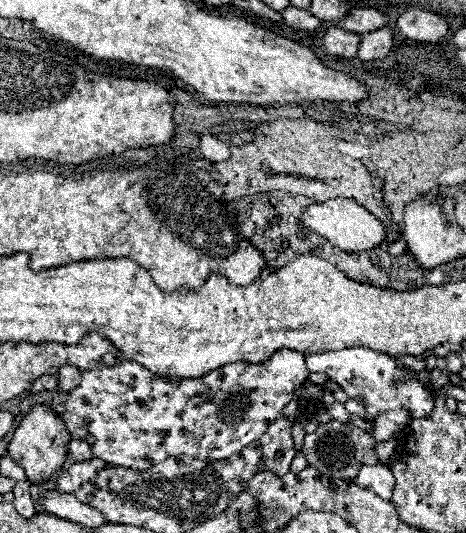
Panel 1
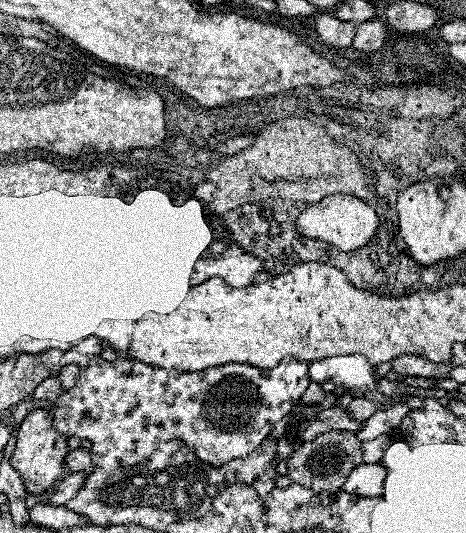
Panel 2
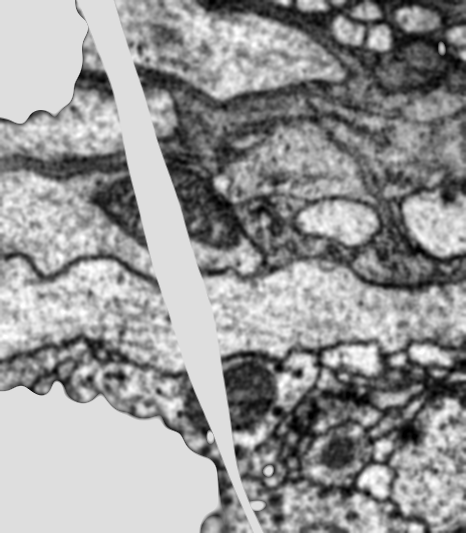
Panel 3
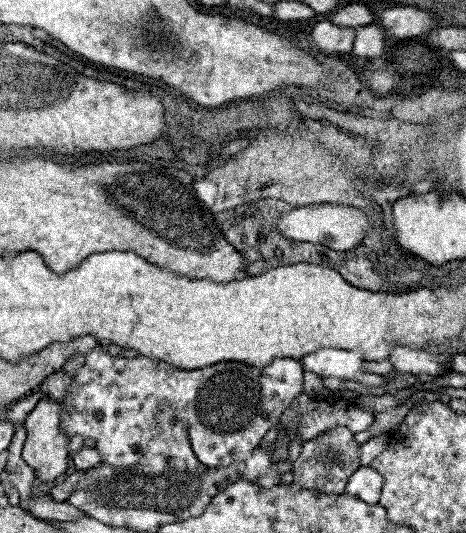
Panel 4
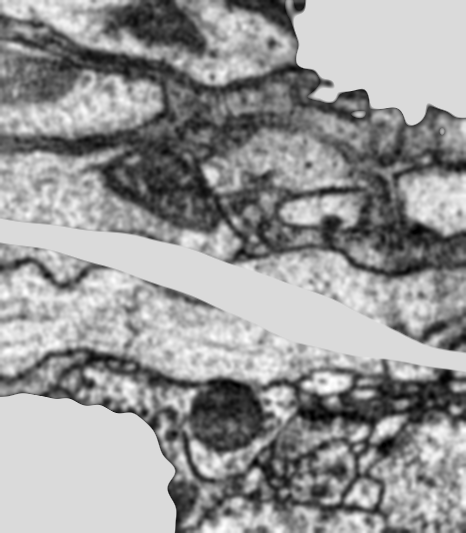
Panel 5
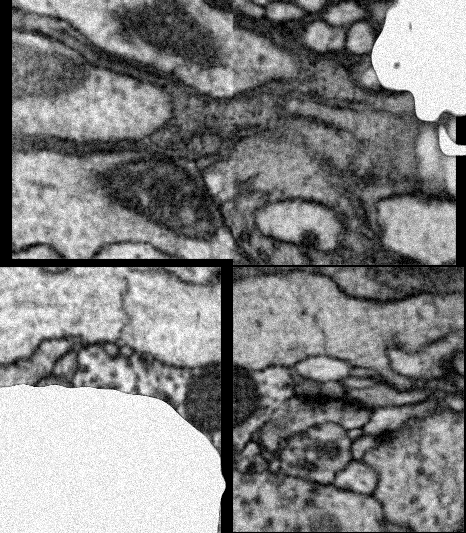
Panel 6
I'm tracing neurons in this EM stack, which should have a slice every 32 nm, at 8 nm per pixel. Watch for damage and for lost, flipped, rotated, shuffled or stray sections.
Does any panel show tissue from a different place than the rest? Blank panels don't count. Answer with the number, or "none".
none

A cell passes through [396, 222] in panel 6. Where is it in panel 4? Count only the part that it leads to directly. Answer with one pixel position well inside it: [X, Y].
[441, 228]

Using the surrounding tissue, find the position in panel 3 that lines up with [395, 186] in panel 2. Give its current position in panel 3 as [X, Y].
[400, 191]

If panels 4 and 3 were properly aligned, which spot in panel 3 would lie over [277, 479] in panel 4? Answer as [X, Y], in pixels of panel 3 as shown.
[282, 477]

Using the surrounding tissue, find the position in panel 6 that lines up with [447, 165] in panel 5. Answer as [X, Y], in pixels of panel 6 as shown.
[429, 193]

